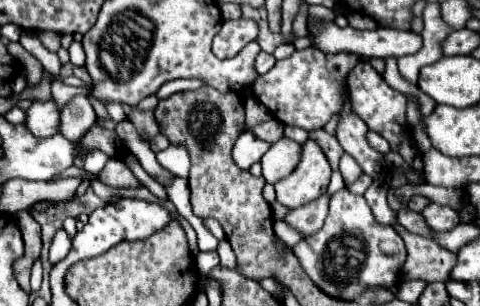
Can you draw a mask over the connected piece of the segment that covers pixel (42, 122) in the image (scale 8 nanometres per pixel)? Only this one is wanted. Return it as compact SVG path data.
M35 100L31 108L27 110L27 122L25 126L35 134L35 136L53 136L57 134L59 126L59 108L49 102L39 102Z

